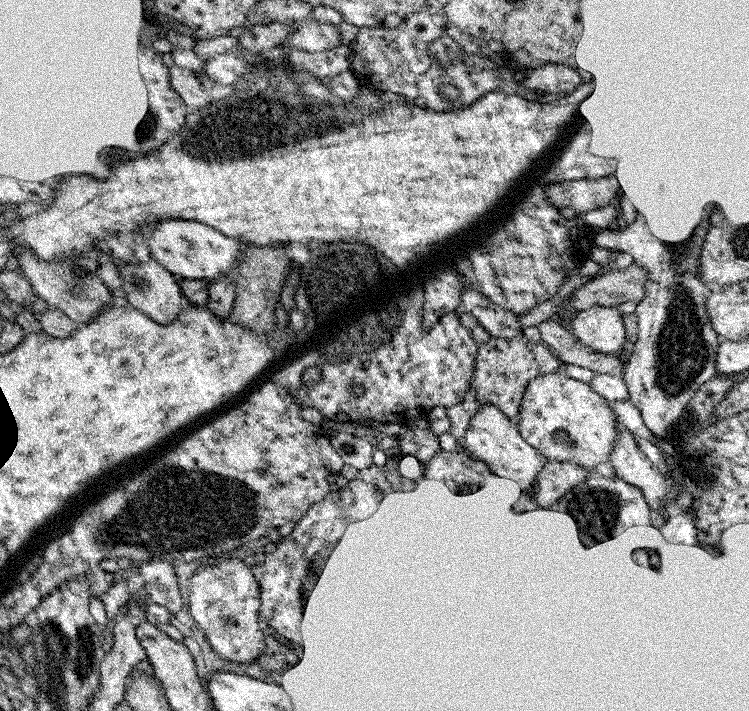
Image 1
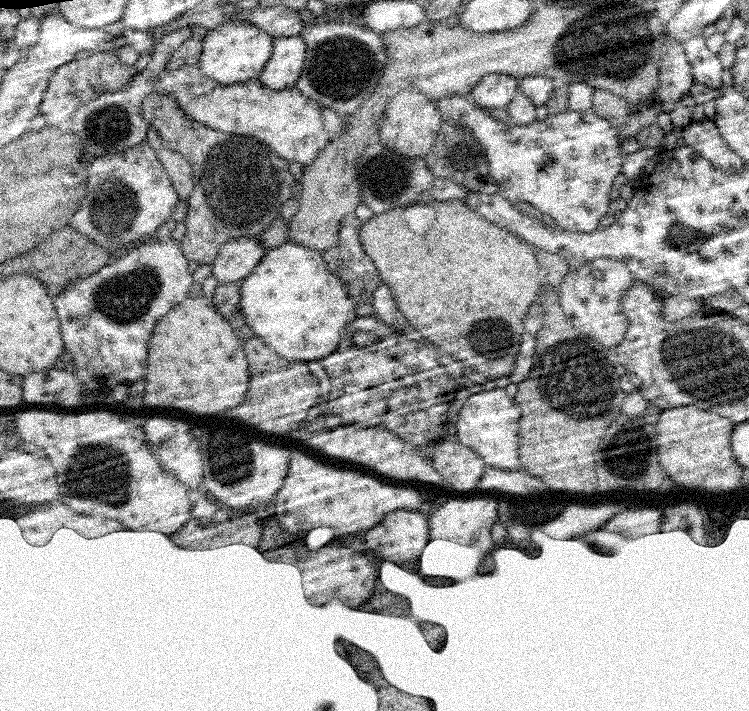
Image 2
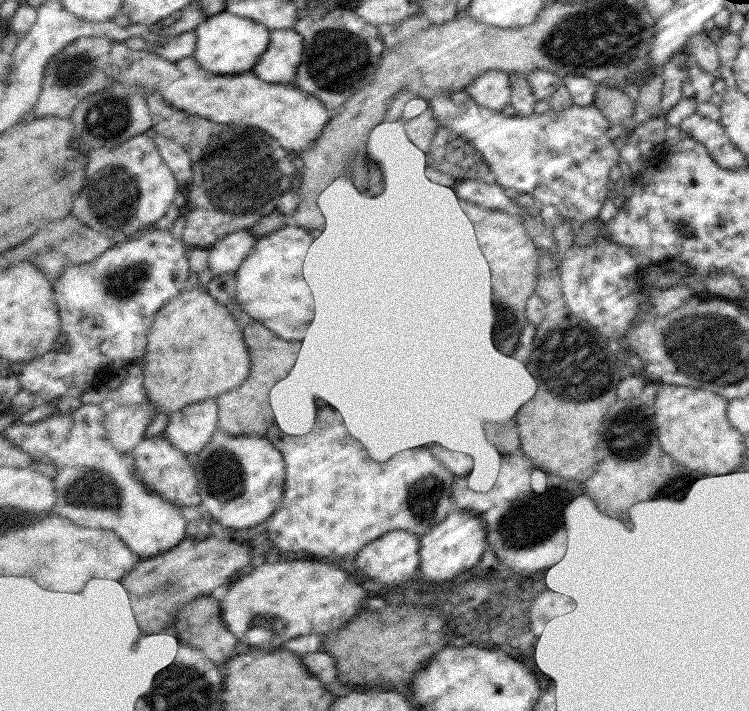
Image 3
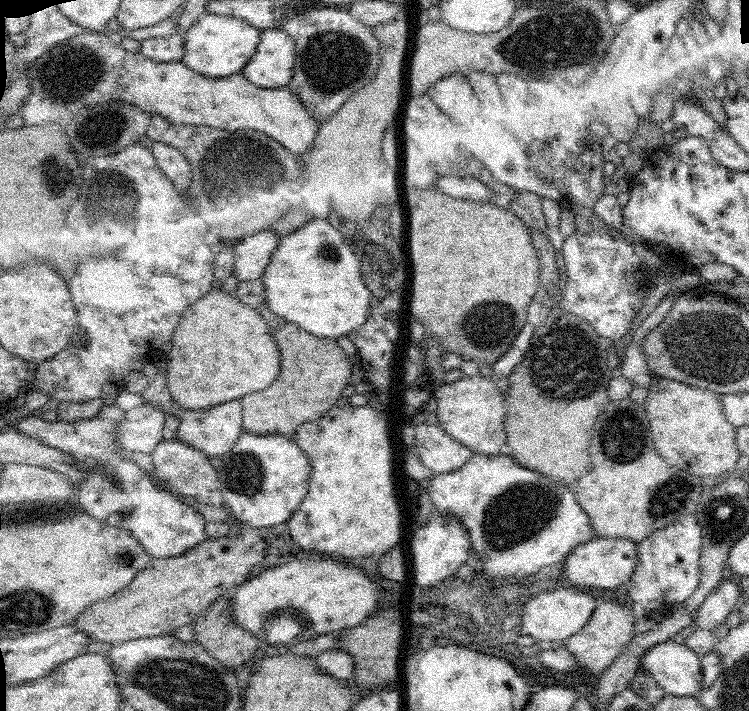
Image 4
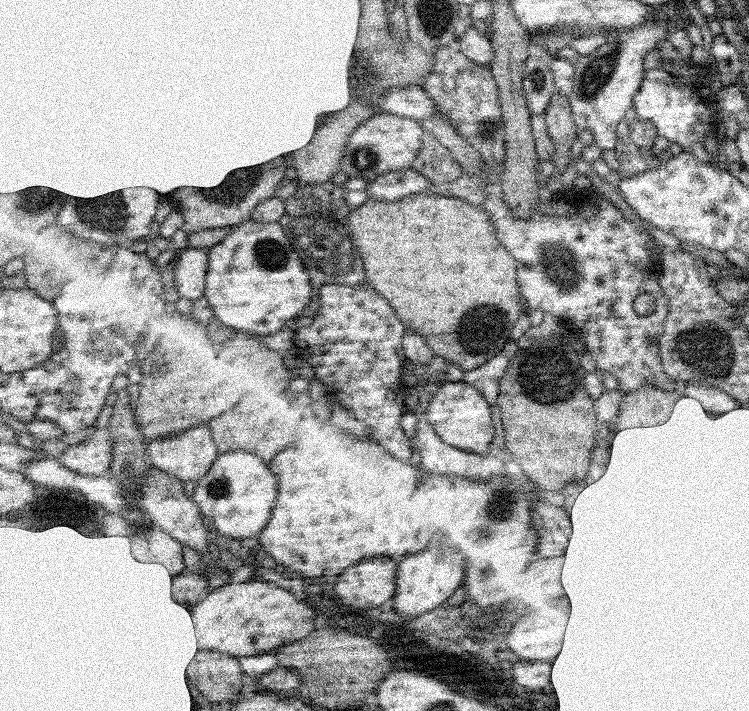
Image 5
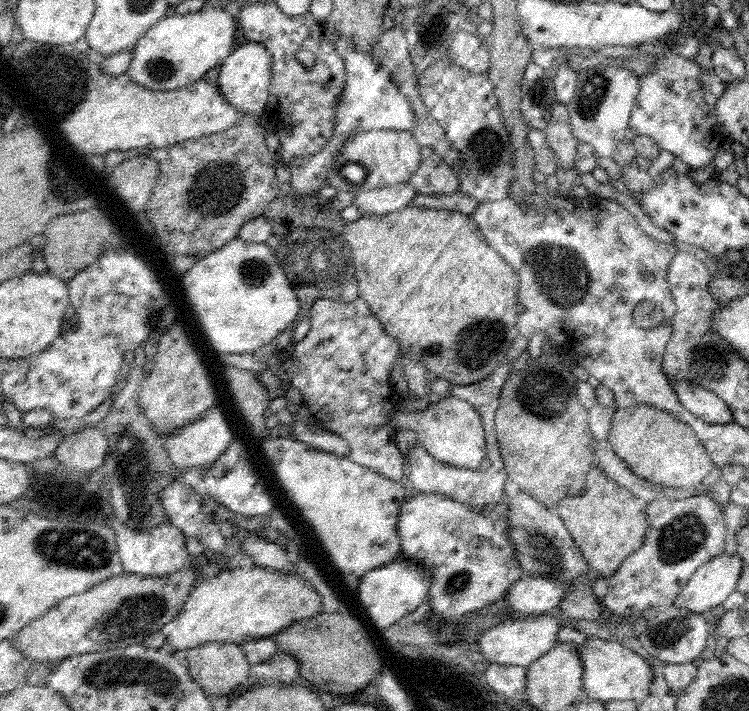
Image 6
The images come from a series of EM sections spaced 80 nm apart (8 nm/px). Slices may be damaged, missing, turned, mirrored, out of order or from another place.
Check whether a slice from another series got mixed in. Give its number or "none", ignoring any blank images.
1

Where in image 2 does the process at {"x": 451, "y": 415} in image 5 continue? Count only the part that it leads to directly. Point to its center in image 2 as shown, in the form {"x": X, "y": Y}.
{"x": 490, "y": 422}

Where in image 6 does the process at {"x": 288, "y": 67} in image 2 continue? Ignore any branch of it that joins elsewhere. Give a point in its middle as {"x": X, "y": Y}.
{"x": 246, "y": 76}

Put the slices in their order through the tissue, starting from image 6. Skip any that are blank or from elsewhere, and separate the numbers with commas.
6, 5, 4, 3, 2

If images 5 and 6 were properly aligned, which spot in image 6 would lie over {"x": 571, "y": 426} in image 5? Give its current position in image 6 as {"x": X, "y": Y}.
{"x": 570, "y": 438}

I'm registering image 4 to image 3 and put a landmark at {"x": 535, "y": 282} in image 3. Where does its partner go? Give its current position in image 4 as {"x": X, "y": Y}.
{"x": 537, "y": 279}

